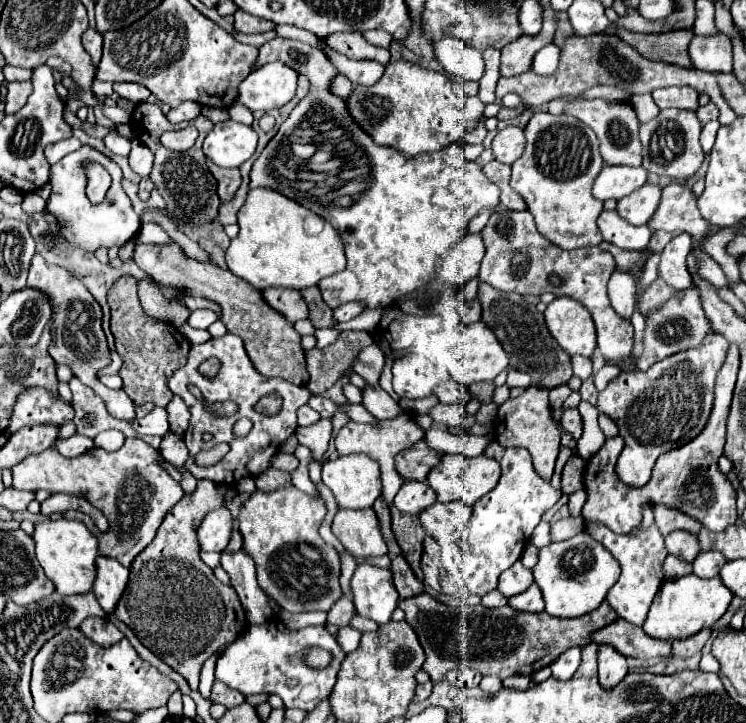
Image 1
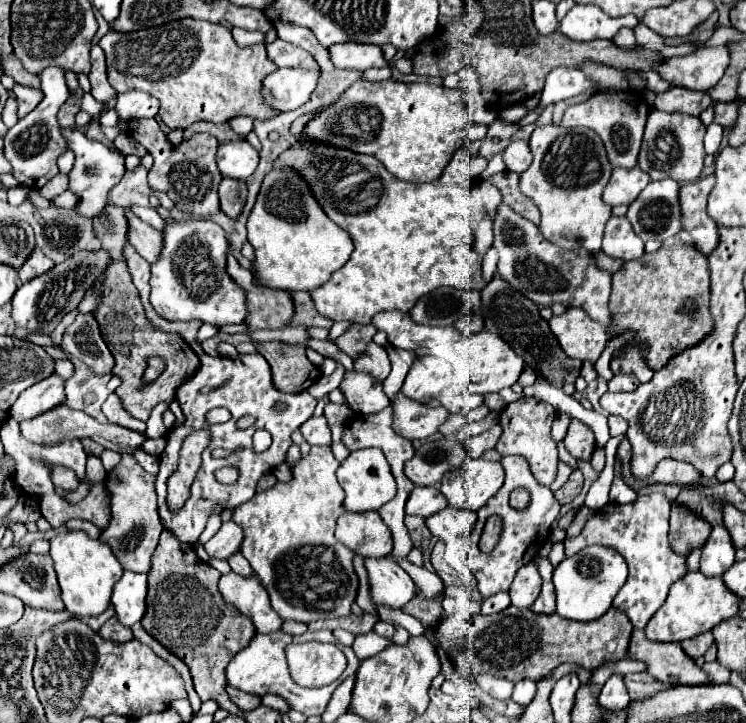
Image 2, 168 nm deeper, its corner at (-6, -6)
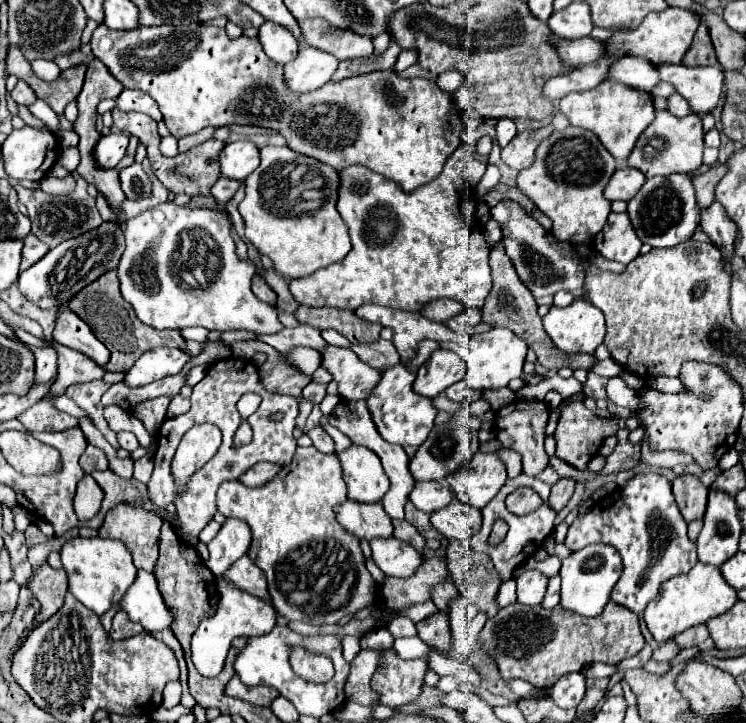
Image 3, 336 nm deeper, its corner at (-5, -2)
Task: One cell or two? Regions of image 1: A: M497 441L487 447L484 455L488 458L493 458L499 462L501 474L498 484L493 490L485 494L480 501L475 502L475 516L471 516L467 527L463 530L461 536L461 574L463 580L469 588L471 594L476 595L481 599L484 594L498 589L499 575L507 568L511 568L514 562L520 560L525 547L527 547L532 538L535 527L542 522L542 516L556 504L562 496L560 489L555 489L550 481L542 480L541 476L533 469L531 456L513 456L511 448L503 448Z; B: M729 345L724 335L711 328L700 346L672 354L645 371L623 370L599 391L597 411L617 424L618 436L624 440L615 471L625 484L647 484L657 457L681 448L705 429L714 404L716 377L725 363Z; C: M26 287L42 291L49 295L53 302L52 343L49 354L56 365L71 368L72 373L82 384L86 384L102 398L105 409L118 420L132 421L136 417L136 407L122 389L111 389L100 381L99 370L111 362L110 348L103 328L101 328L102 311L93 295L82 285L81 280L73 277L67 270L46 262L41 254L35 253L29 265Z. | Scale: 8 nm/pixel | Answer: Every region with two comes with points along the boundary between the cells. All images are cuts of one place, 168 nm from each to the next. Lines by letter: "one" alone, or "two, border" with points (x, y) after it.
A: one
B: one
C: one

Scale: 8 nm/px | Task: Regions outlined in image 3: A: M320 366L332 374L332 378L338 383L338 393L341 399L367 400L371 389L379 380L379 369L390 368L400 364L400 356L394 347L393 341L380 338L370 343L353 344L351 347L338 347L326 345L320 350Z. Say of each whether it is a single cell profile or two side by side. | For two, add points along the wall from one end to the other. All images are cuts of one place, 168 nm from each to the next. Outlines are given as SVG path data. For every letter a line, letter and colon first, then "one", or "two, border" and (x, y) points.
A: two, border (351, 347), (362, 360), (378, 369)

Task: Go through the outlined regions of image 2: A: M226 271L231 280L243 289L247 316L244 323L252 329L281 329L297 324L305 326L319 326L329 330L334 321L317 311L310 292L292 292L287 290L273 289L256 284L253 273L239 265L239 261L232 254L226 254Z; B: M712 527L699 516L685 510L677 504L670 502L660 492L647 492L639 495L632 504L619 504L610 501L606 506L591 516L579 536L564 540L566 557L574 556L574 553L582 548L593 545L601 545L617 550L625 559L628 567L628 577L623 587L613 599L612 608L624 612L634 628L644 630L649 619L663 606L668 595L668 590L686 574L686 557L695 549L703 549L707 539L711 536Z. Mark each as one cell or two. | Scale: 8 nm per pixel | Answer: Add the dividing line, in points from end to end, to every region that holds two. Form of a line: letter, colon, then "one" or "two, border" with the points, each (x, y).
A: two, border (292, 293), (294, 316), (290, 325)
B: two, border (672, 503), (669, 510), (667, 541), (673, 551), (685, 557)

